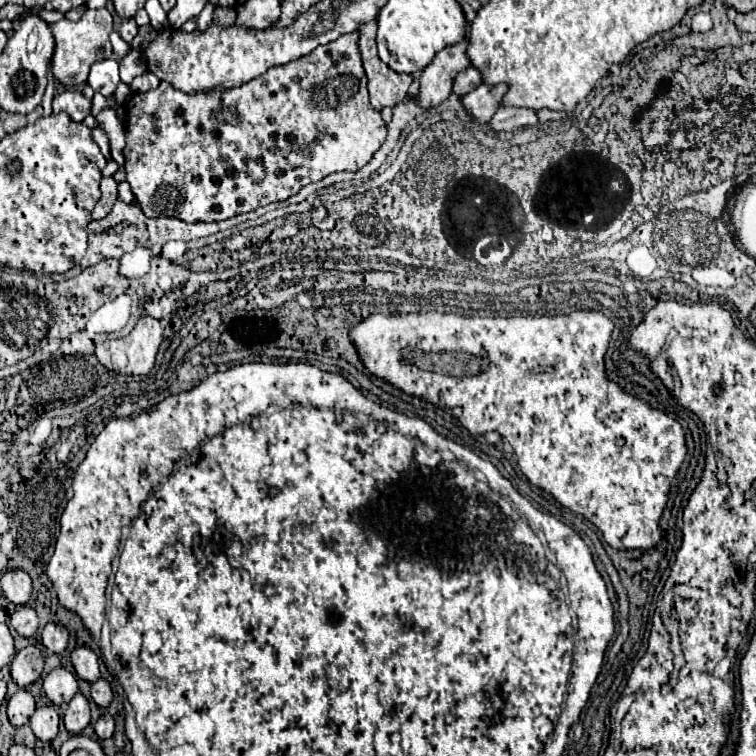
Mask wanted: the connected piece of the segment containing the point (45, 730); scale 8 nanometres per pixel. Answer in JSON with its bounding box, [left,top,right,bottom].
[30,705,60,741]

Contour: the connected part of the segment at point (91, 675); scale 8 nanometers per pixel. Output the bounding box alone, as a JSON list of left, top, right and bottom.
[70,647,100,683]

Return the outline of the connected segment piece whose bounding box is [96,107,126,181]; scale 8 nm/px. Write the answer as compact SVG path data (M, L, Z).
M112 107L102 109L96 119L100 123L100 129L108 133L108 137L110 137L110 149L112 149L112 159L118 163L118 171L114 173L114 179L116 181L124 181L126 179L126 175L122 171L124 169L124 157L122 157L122 151L124 151L124 127L118 121L116 111Z

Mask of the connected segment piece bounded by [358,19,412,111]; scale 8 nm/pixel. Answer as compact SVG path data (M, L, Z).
M376 19L358 27L358 47L364 59L364 71L368 77L370 105L380 111L382 107L394 107L408 95L412 75L396 73L380 61L376 51Z

